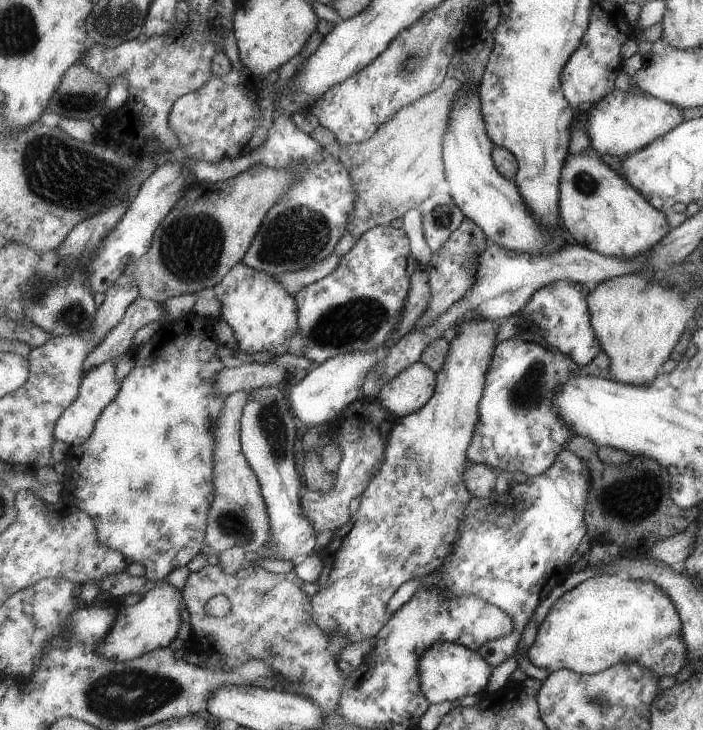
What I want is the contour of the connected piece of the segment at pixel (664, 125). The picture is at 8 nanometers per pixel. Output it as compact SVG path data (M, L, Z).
M633 85L635 91L615 89L593 108L578 114L577 121L585 119L592 148L601 154L609 154L624 159L642 148L648 147L654 140L665 136L680 124L683 124L683 109L661 100L651 93L643 92L639 86Z

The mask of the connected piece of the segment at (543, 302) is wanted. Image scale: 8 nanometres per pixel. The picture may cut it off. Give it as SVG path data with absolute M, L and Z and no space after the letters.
M568 280L555 281L538 290L522 310L531 329L538 331L549 346L553 345L561 349L563 354L572 357L580 365L588 365L604 351L600 338L592 325L587 300L590 291L590 288L583 283L572 283Z

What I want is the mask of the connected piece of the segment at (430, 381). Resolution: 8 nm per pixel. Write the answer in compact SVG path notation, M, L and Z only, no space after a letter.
M422 360L387 381L378 392L378 403L403 418L423 408L436 394L437 373Z

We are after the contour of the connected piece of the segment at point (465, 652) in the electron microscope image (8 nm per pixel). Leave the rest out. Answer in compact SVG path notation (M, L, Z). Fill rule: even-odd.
M458 642L434 644L421 655L419 666L420 685L431 705L445 701L460 701L469 695L479 695L487 688L493 672L492 665L480 652L473 651Z

